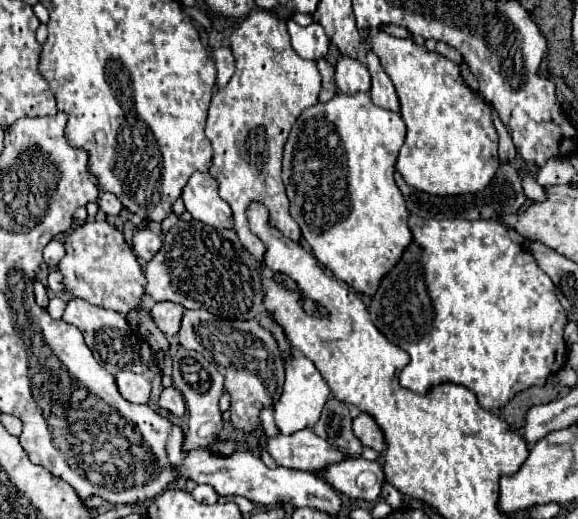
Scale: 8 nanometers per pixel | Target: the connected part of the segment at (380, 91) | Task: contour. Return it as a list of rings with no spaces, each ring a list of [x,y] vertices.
[[[373,51],[367,53],[367,69],[371,71],[371,99],[375,105],[389,109],[389,111],[399,111],[399,99],[397,91],[389,79],[389,75],[383,71],[377,55]]]

